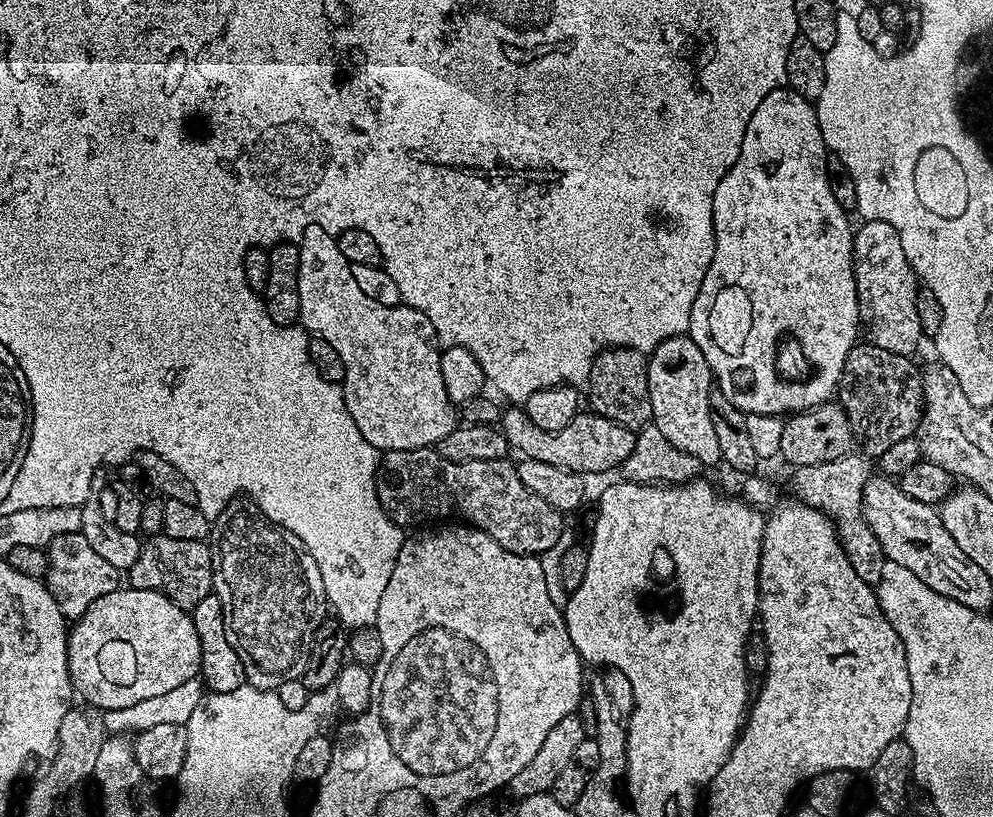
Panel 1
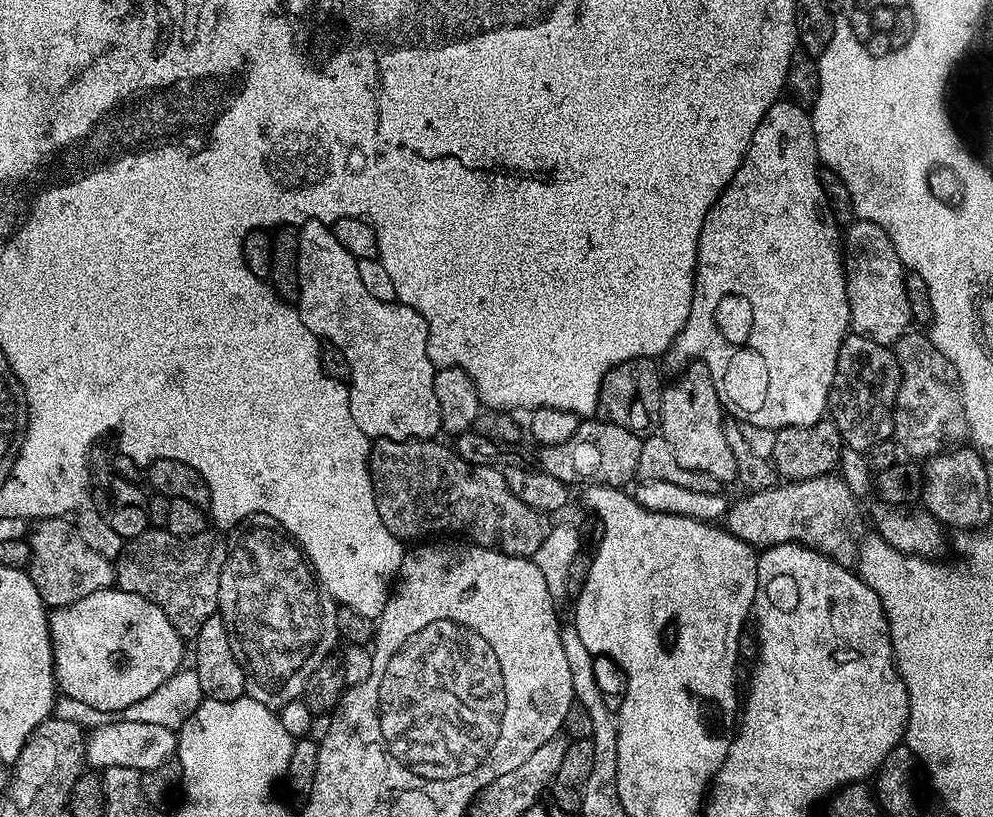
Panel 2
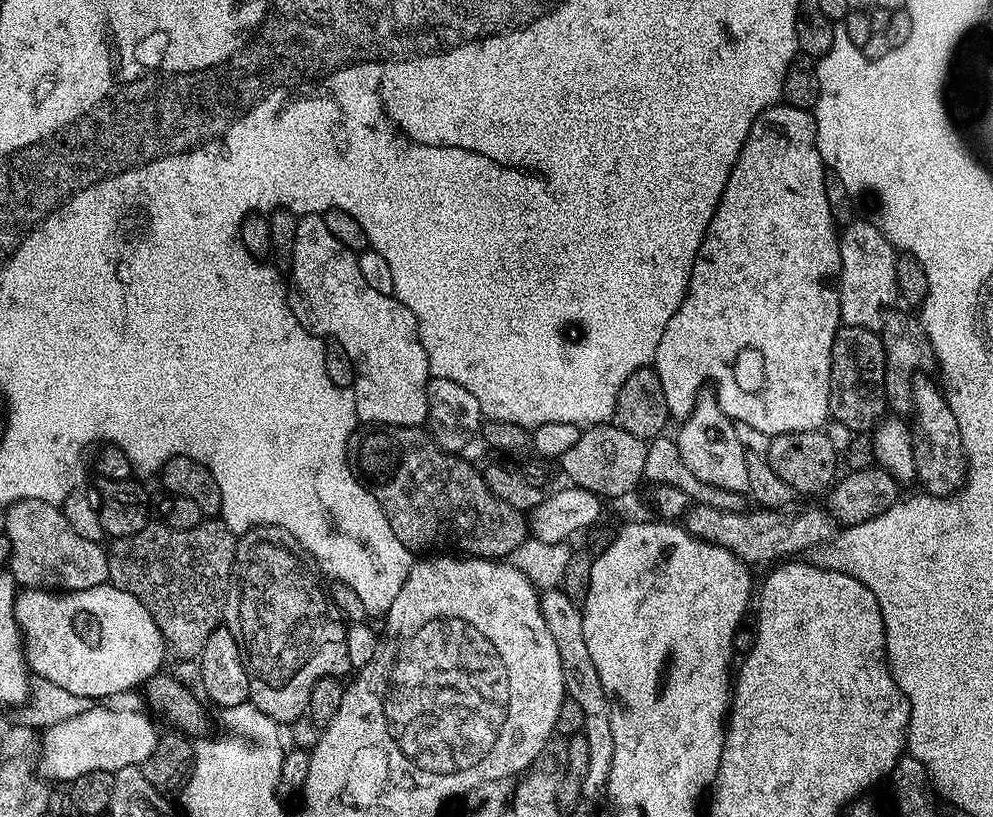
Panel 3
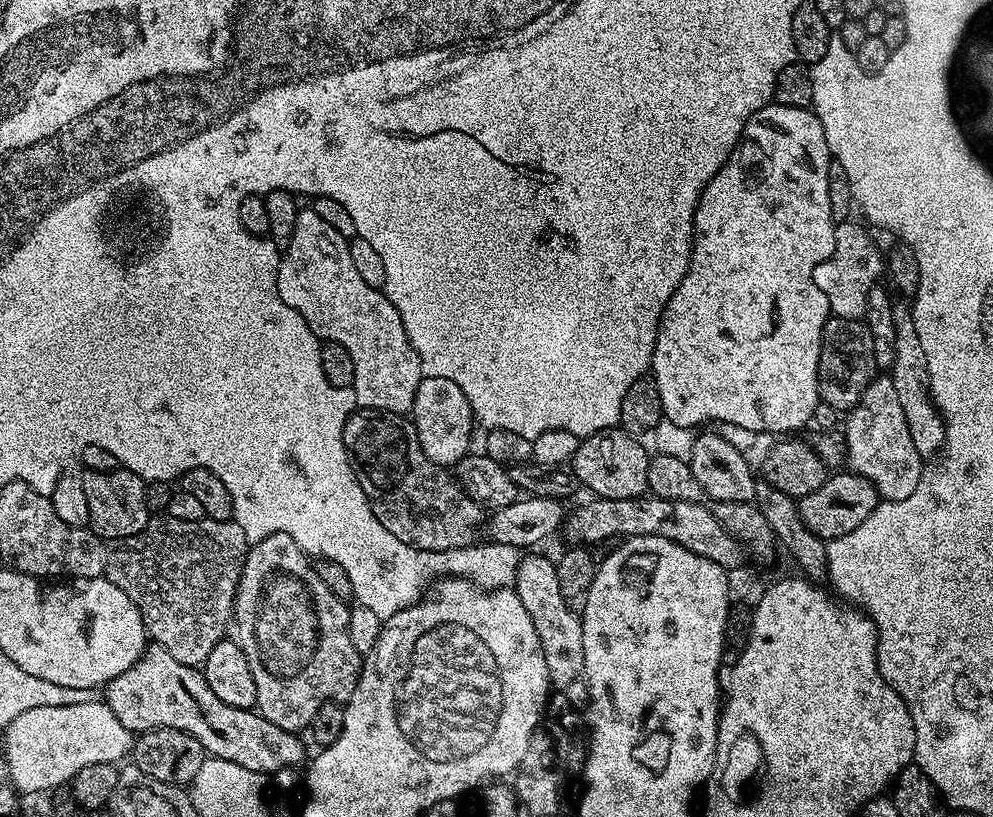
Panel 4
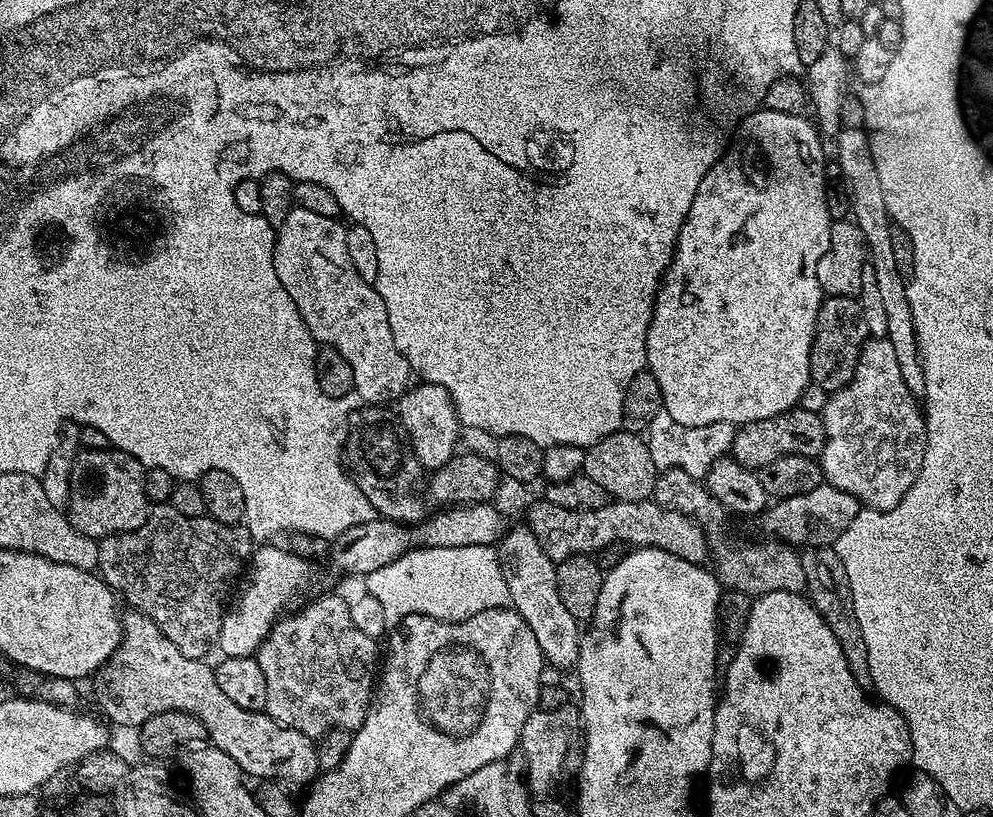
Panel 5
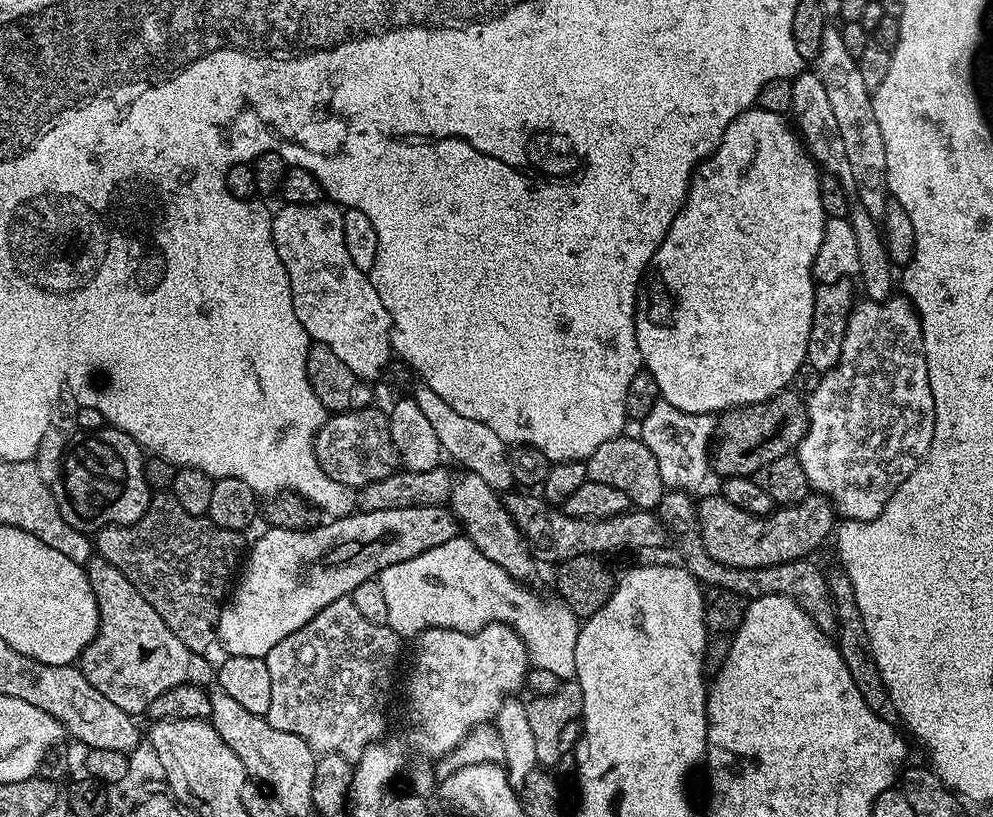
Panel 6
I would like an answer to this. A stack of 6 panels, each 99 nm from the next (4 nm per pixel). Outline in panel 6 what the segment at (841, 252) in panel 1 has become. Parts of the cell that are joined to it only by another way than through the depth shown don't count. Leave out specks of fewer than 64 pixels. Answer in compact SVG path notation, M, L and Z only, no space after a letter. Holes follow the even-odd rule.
M753 106L734 118L730 126L726 126L726 134L722 134L720 145L692 173L692 181L688 183L688 197L684 199L682 210L678 210L674 222L670 222L670 230L662 246L658 246L654 254L646 272L642 295L636 301L636 337L643 367L654 378L654 382L658 382L660 399L686 414L723 414L729 408L766 402L791 385L788 383L799 374L800 367L805 367L808 359L806 342L810 338L810 326L814 318L814 294L817 286L812 278L812 267L818 254L818 246L822 244L826 219L820 193L822 172L816 161L808 155L793 125L786 121L784 116Z

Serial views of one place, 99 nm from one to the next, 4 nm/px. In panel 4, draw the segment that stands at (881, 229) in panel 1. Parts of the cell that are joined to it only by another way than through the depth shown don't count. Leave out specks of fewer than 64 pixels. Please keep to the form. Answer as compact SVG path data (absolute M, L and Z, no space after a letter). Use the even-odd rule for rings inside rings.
M849 218L837 223L834 230L834 254L826 258L818 266L814 266L814 286L826 294L829 313L833 316L861 319L866 310L866 298L870 298L870 290L877 287L876 280L886 268L886 260L882 248L876 245L876 240L867 232L869 229L863 223L855 224L855 219Z

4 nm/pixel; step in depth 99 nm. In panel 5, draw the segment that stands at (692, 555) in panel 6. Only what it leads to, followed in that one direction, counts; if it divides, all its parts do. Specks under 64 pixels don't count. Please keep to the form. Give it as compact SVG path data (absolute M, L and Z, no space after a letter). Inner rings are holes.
M666 469L657 475L651 499L657 504L694 518L706 534L710 564L714 575L725 589L750 597L765 596L771 592L799 592L806 589L806 573L802 570L800 552L795 547L771 538L759 538L753 544L743 544L728 533L730 513L710 494L707 483L680 469Z

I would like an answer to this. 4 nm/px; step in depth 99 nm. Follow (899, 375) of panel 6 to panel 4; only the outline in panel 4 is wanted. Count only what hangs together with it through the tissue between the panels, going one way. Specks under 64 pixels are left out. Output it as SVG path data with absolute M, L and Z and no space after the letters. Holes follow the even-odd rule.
M877 375L866 386L862 398L847 413L848 420L842 425L846 450L848 451L847 467L856 472L862 478L869 480L878 490L881 501L901 500L907 498L918 486L918 478L922 478L926 467L925 461L914 450L914 442L910 439L910 430L906 427L906 414L902 414L898 394L894 390L894 382L891 375Z

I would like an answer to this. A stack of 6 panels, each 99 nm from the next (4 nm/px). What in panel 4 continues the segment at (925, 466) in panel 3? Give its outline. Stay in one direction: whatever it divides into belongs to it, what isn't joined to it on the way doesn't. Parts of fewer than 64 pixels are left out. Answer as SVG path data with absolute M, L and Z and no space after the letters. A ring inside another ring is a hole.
M896 302L892 305L894 314L894 362L890 369L890 375L894 382L894 390L898 394L902 414L906 414L906 427L910 430L910 439L914 442L914 450L918 450L921 458L932 458L944 447L944 420L936 410L936 403L932 401L930 390L930 370L926 366L926 353L922 351L922 342L918 338L918 326L914 326L911 307L907 303Z

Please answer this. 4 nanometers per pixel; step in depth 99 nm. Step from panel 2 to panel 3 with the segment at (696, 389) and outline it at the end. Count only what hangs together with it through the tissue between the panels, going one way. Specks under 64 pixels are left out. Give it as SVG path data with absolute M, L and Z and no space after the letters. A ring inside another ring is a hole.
M701 391L696 397L692 413L679 421L677 428L680 429L674 432L674 439L678 446L678 454L682 462L686 462L687 468L700 481L710 486L719 486L721 490L747 493L750 486L750 478L746 475L748 452L745 451L741 442L738 442L733 421L724 413L722 406L711 391Z

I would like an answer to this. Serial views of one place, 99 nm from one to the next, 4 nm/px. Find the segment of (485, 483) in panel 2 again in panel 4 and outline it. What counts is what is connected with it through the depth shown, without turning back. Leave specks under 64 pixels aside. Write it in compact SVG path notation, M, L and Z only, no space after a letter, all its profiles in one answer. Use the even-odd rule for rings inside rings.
M394 412L353 414L348 417L348 421L344 427L344 445L348 451L348 460L352 464L354 474L358 478L362 490L372 502L372 509L378 518L378 522L382 522L382 526L386 526L386 530L390 530L390 534L394 534L394 538L398 538L398 542L406 542L406 546L414 546L418 550L430 550L431 552L445 552L446 550L454 550L455 548L471 548L477 543L478 537L476 535L479 532L481 535L482 529L486 524L485 509L481 508L478 502L474 502L474 498L470 498L470 494L466 494L464 487L458 483L455 475L449 469L443 468L441 464L430 462L430 458L426 458L426 454L422 454L422 446L418 442L416 427L412 425L411 419Z

